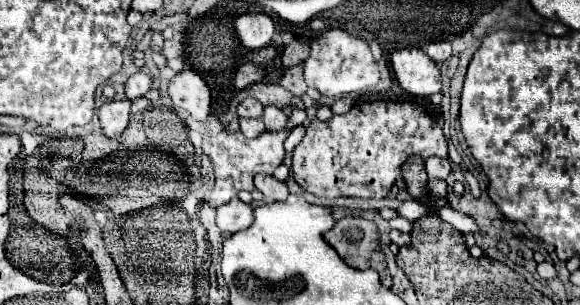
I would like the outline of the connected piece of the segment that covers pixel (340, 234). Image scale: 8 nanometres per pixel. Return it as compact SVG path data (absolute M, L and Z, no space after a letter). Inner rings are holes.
M344 217L334 225L334 229L324 233L324 239L336 249L346 265L354 269L372 267L380 273L382 283L388 289L392 287L392 277L386 271L388 265L380 249L380 233L372 221L362 217Z

